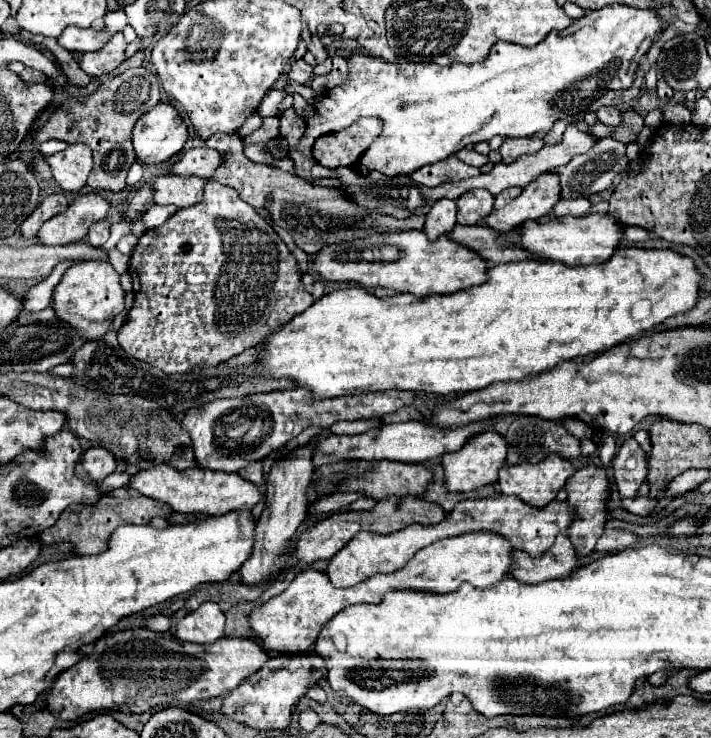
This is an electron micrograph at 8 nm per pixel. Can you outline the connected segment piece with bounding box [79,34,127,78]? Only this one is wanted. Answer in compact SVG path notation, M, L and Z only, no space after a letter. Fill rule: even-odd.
M115 34L115 38L111 38L111 42L103 46L103 50L81 54L79 66L87 76L99 78L115 70L125 60L125 48L127 48L127 42L123 40L123 34Z

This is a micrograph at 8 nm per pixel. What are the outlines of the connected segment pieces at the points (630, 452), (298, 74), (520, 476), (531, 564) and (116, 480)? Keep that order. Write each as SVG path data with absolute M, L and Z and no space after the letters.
M625 438L613 458L613 480L623 498L633 498L647 476L643 450L635 438Z
M295 60L289 70L289 78L293 78L299 84L309 84L313 78L313 66L309 66L305 60Z
M549 454L539 464L503 466L499 470L499 490L521 498L529 506L543 508L557 496L571 474L575 474L575 466L569 460Z
M559 534L555 544L541 558L529 556L523 550L513 550L511 558L513 562L509 574L523 584L539 584L545 580L563 578L579 568L579 556L565 534Z
M113 472L99 483L99 488L104 492L111 492L114 489L125 487L130 480L130 476L125 472Z

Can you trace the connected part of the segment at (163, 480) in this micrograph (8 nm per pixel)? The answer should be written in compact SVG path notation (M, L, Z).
M153 466L131 476L129 486L137 488L145 496L151 496L171 506L173 512L181 514L225 514L231 510L239 510L241 506L253 508L261 500L259 488L255 484L245 482L239 474L223 474L199 466L187 468L185 472L175 472L171 466Z

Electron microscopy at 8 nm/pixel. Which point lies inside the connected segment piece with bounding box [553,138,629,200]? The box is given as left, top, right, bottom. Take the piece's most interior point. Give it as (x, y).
(594, 171)

